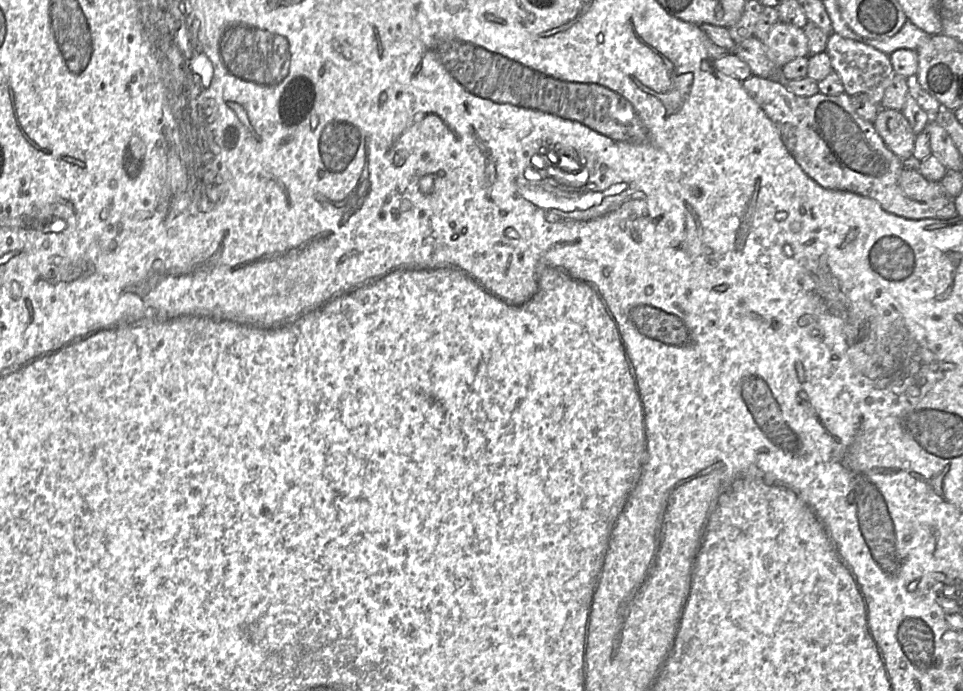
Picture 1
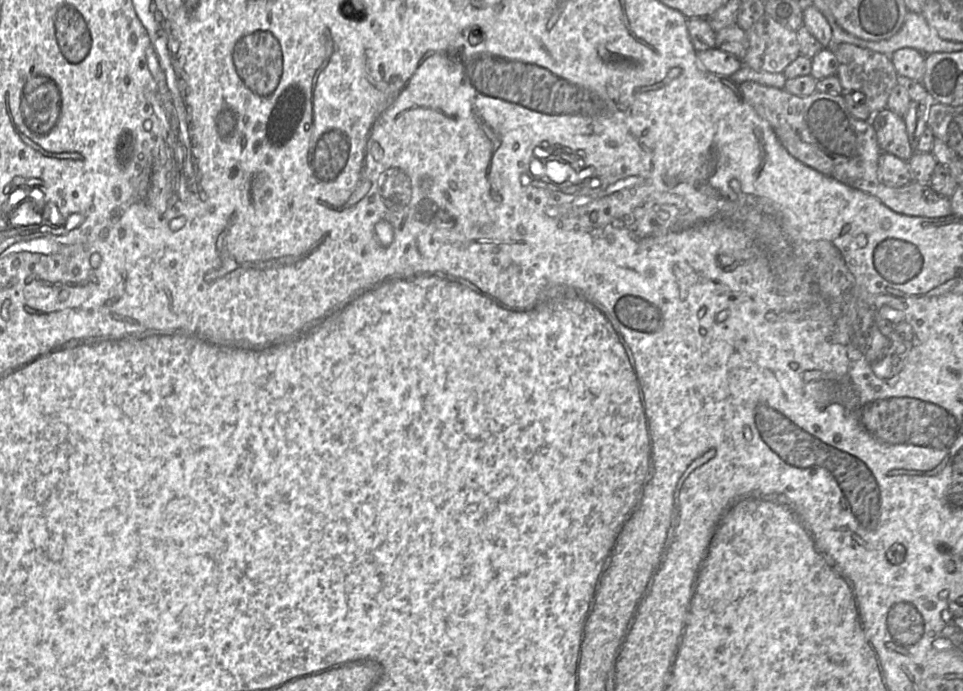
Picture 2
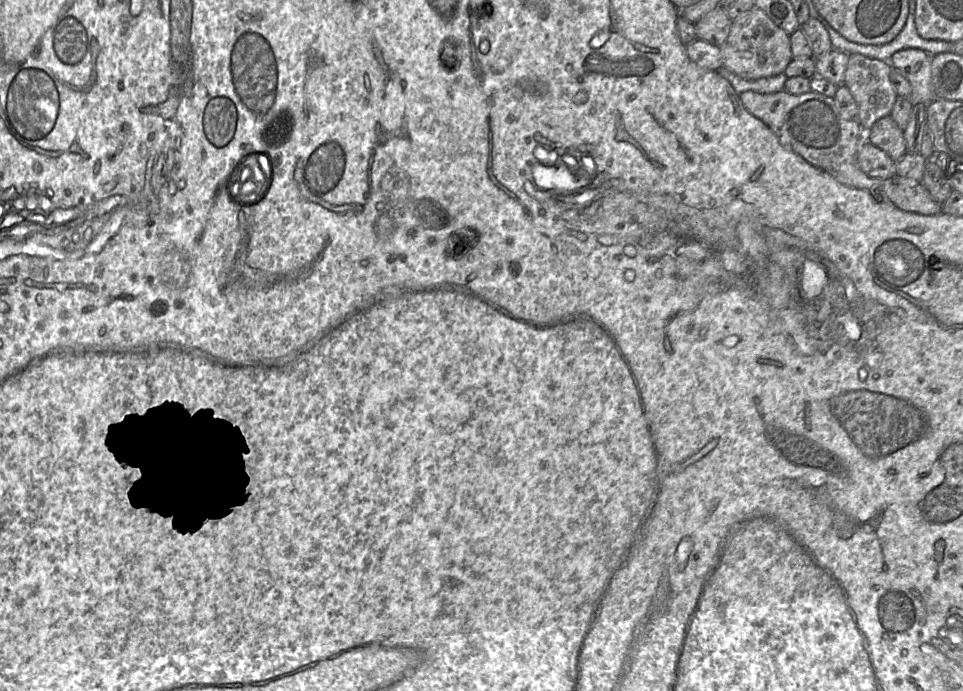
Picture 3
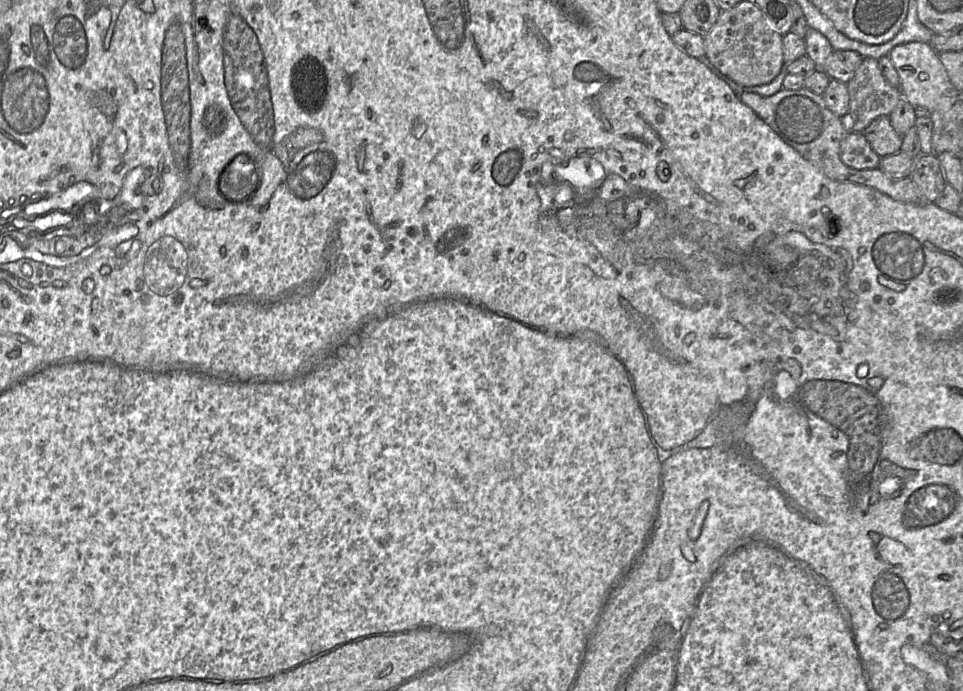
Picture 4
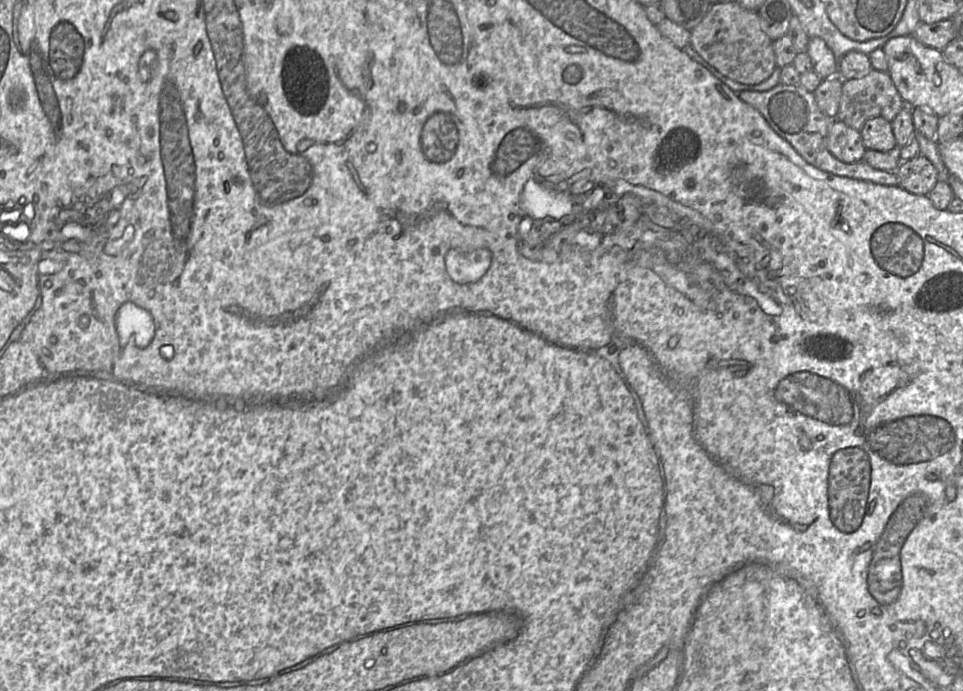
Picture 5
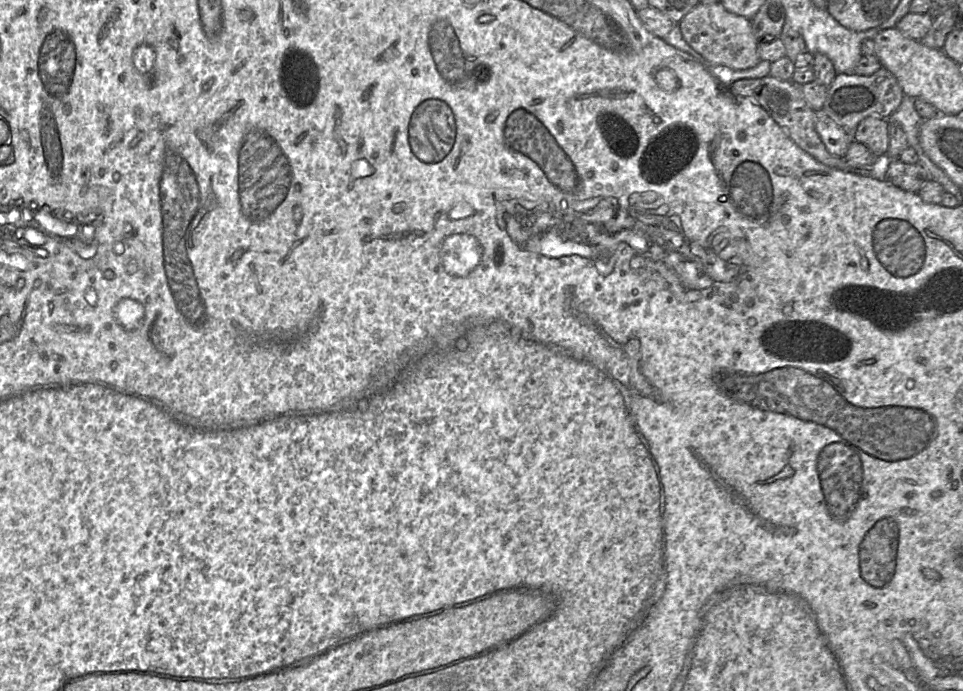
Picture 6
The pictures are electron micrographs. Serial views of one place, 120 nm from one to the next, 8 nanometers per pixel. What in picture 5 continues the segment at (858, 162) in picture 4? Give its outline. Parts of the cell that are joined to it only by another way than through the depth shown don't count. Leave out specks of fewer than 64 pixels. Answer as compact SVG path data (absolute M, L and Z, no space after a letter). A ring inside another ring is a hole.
M838 119L831 121L827 147L831 154L845 163L862 161L867 150L863 144L860 132Z

